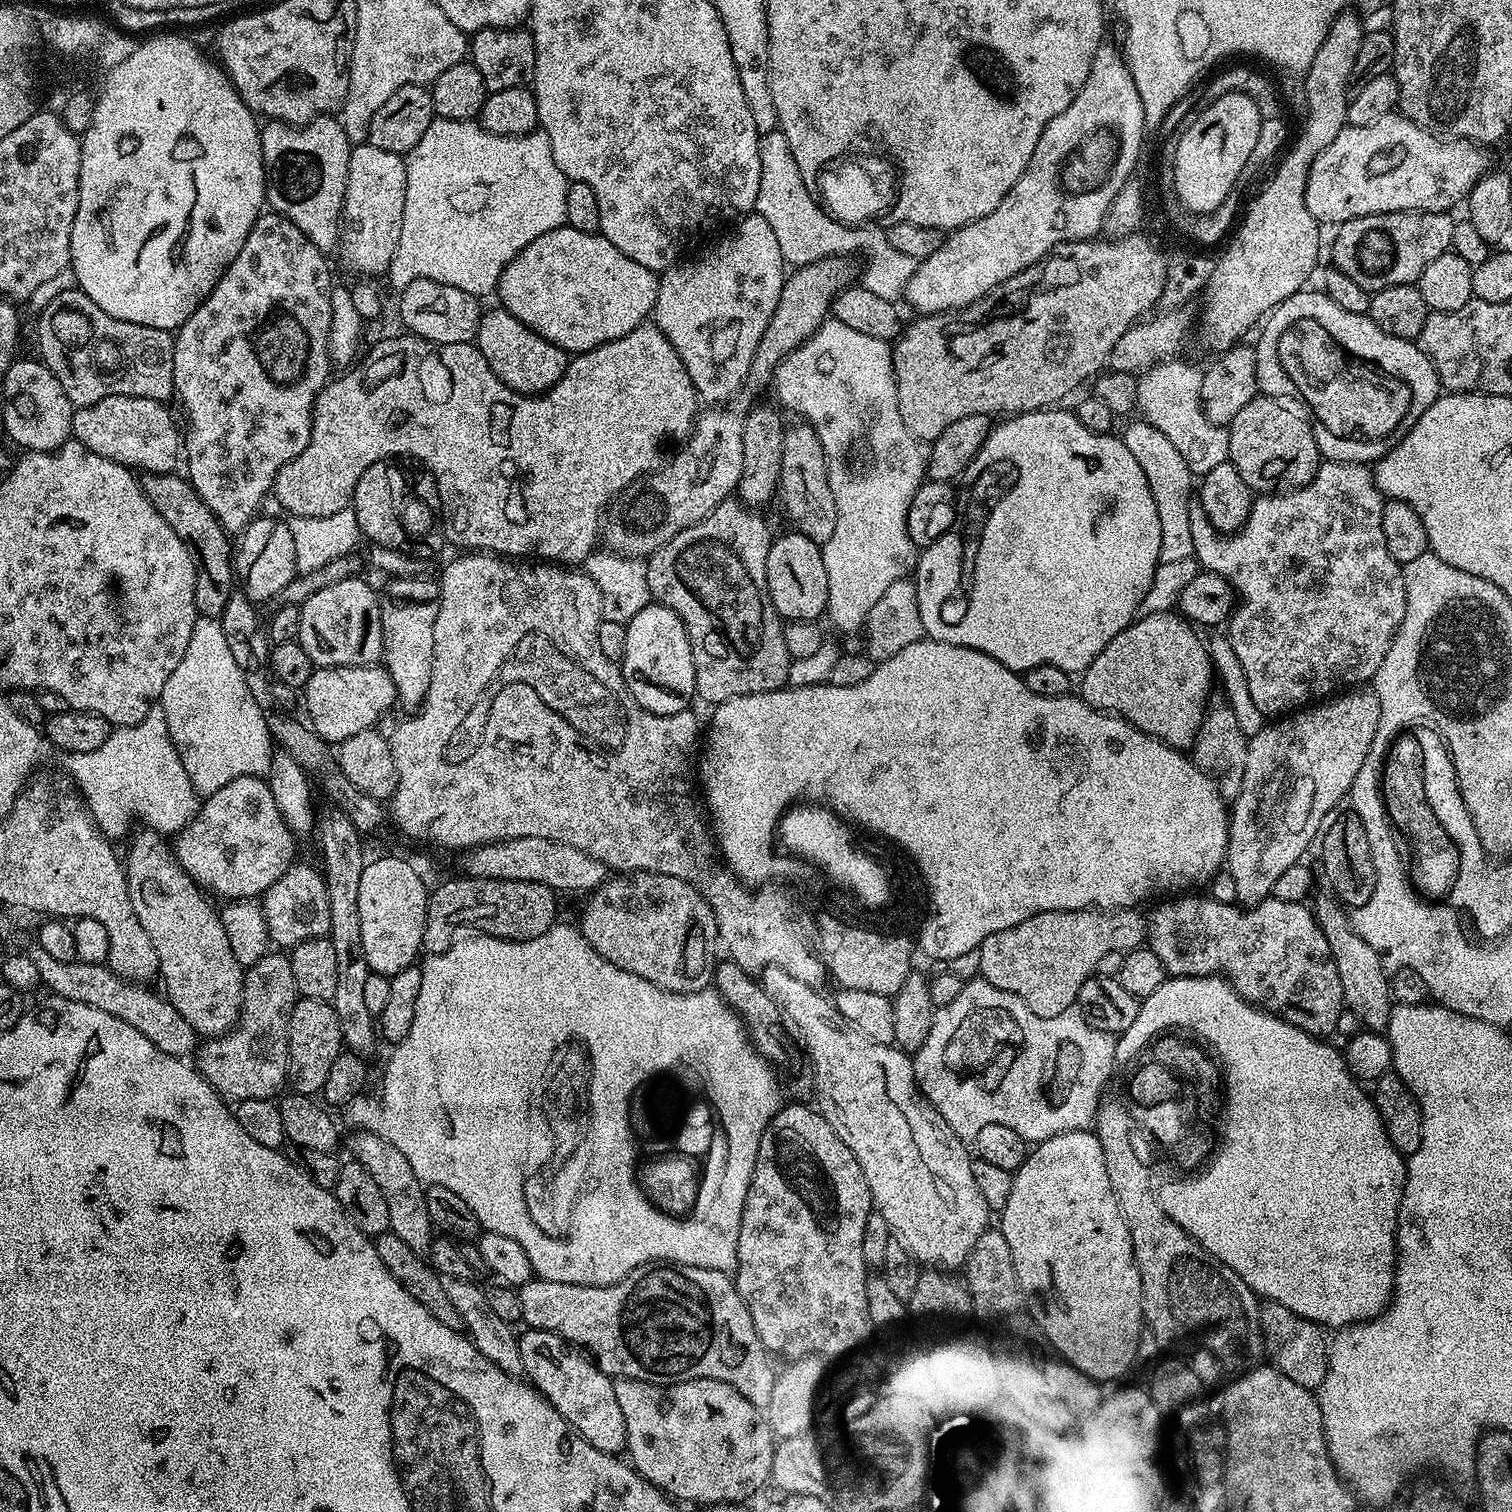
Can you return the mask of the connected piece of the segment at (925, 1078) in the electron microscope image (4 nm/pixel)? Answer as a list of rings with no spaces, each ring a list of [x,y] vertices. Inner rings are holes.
[[[972,978],[965,983],[962,994],[958,994],[958,998],[954,998],[954,1002],[950,1002],[933,1015],[930,1034],[926,1034],[926,1042],[922,1042],[922,1046],[914,1054],[912,1069],[916,1075],[917,1089],[929,1104],[936,1107],[938,1114],[942,1114],[942,1118],[946,1118],[950,1130],[954,1130],[954,1134],[958,1134],[960,1140],[975,1141],[978,1130],[982,1130],[982,1126],[1001,1124],[1018,1130],[1018,1134],[1022,1134],[1024,1140],[1039,1142],[1054,1138],[1063,1132],[1086,1132],[1095,1125],[1096,1111],[1099,1110],[1102,1103],[1100,1090],[1112,1072],[1112,1064],[1116,1063],[1116,1036],[1111,1032],[1098,1030],[1092,1026],[1075,1007],[1066,1009],[1062,1014],[1054,1014],[1052,1018],[1044,1018],[1036,1014],[1034,1010],[1030,1010],[1030,1006],[1026,1006],[1026,1002],[1023,1002],[1022,998],[1018,998],[1006,990],[1000,990],[998,986],[990,986],[990,982],[986,982],[983,978]]]

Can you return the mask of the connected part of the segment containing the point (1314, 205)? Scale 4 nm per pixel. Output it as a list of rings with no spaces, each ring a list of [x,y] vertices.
[[[1393,114],[1378,118],[1378,122],[1370,122],[1370,126],[1346,126],[1318,158],[1314,158],[1314,166],[1310,166],[1310,174],[1306,178],[1306,210],[1314,214],[1314,218],[1321,225],[1339,226],[1345,224],[1350,218],[1368,216],[1372,212],[1448,212],[1456,203],[1463,201],[1467,197],[1468,191],[1478,182],[1478,178],[1489,171],[1490,164],[1484,157],[1485,149],[1479,144],[1474,144],[1470,140],[1458,140],[1455,138],[1441,138],[1437,133],[1428,131],[1427,128],[1418,126],[1414,121],[1409,120],[1403,114]]]

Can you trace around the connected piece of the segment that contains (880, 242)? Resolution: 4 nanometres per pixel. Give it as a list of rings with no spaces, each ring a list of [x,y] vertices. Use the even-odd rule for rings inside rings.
[[[779,129],[761,135],[759,150],[762,170],[755,211],[774,230],[785,263],[797,268],[824,260],[828,256],[851,256],[859,250],[864,256],[874,257],[864,268],[861,285],[887,300],[899,299],[918,262],[907,257],[902,250],[890,246],[887,229],[876,224],[862,224],[860,228],[852,228],[826,214],[816,204],[817,199],[801,176],[801,168],[790,151],[789,142]]]

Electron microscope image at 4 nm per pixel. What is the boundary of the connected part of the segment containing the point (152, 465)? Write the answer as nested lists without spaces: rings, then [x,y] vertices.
[[[111,396],[102,398],[102,402],[94,402],[85,408],[75,409],[72,413],[72,436],[82,446],[94,450],[94,454],[102,454],[102,458],[110,458],[110,462],[118,462],[123,468],[145,472],[175,473],[182,464],[182,428],[172,417],[167,403],[154,398],[141,396]]]

